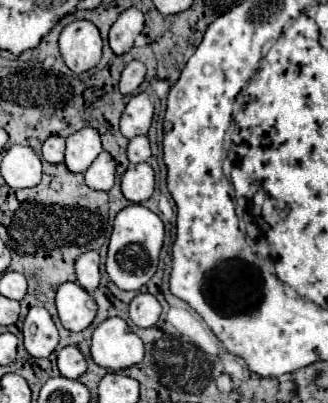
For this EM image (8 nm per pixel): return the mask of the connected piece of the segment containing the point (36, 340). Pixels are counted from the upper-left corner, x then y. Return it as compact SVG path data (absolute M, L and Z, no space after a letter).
M41 306L29 310L23 322L23 336L25 336L25 350L33 358L47 358L57 348L59 342L57 326L51 314Z

